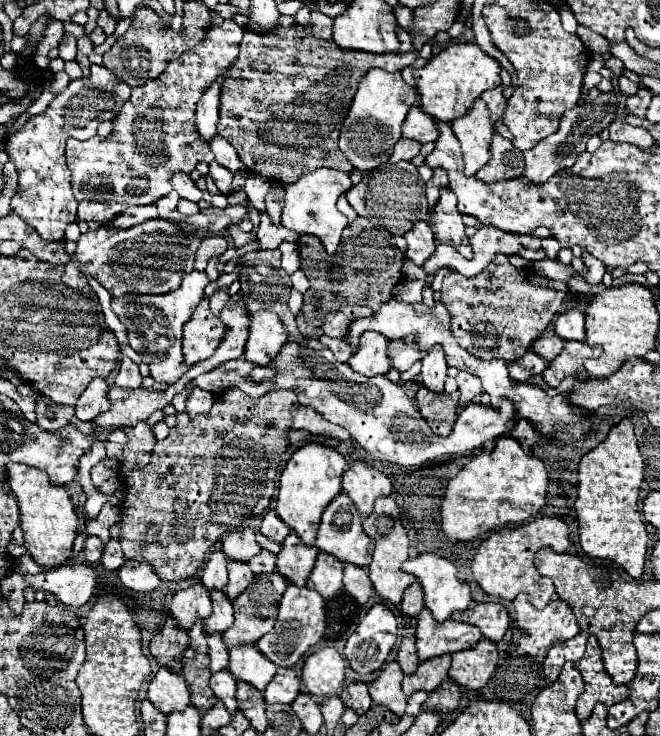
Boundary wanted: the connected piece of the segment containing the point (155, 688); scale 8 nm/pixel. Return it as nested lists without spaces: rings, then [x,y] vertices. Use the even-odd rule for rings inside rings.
[[[159,667],[157,675],[151,679],[147,699],[163,713],[183,711],[191,703],[185,679],[179,673],[167,671],[167,667]]]

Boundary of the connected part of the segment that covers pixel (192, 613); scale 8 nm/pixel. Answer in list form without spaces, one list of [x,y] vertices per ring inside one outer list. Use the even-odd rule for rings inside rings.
[[[195,583],[189,589],[179,589],[171,601],[171,615],[183,629],[191,629],[197,619],[207,619],[211,615],[211,593]]]

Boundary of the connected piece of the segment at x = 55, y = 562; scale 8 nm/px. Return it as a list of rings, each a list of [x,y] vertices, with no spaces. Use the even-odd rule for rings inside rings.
[[[9,463],[7,465],[7,479],[11,483],[11,489],[19,501],[19,513],[21,513],[21,527],[25,533],[25,549],[35,559],[37,565],[55,569],[69,561],[73,541],[79,527],[79,517],[75,511],[75,505],[71,503],[71,497],[67,495],[65,487],[51,485],[47,479],[47,473],[35,467]]]

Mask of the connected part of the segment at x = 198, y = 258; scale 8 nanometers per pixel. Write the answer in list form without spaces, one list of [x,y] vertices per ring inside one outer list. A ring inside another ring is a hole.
[[[205,235],[201,239],[201,245],[199,245],[197,253],[195,253],[195,269],[197,271],[205,271],[207,261],[213,255],[223,255],[225,249],[227,249],[225,237],[221,237],[221,235]]]

